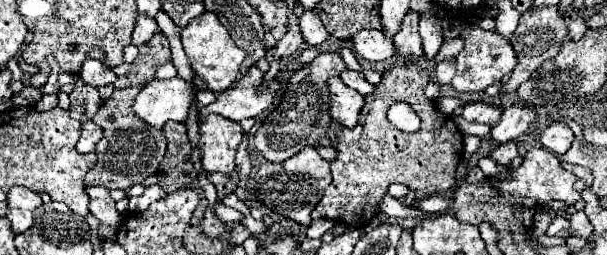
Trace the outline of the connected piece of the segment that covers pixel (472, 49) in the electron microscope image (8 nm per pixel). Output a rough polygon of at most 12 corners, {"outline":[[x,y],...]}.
{"outline":[[465,24],[451,86],[483,92],[517,64],[497,32]]}

